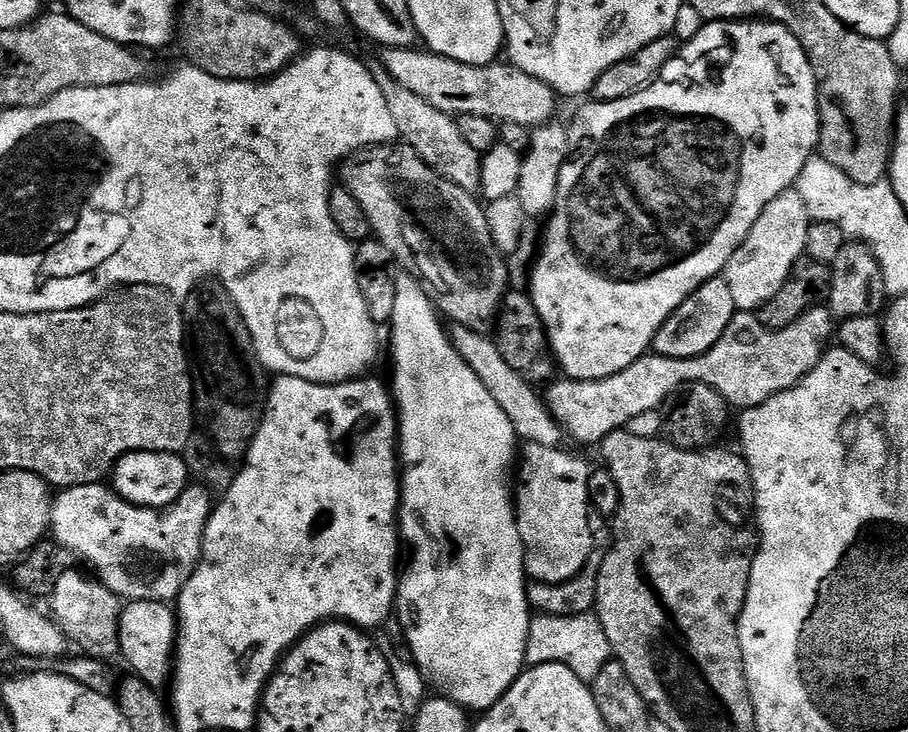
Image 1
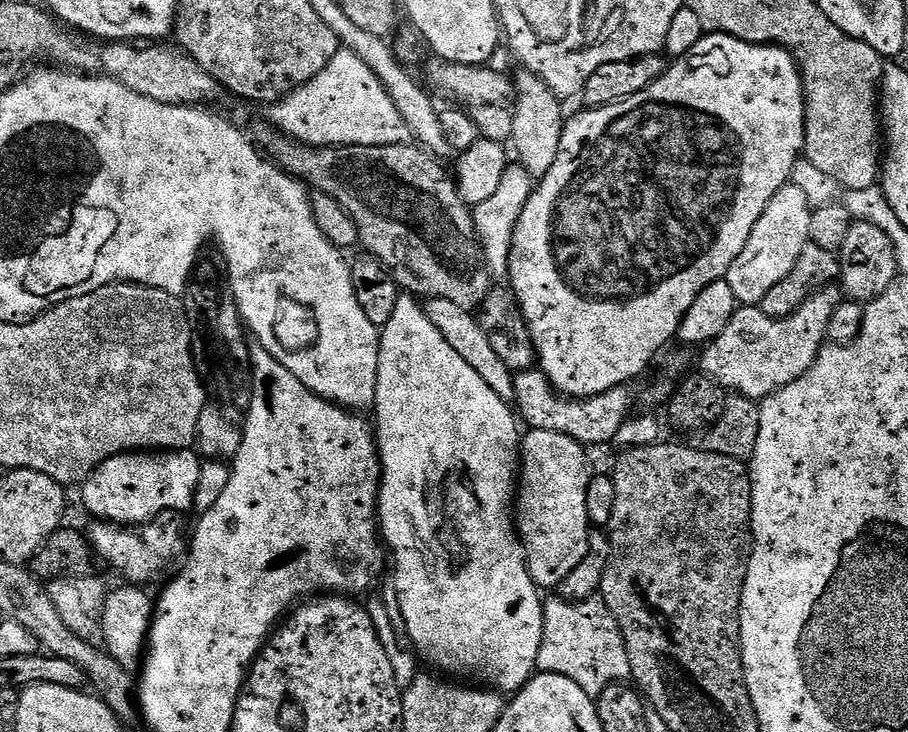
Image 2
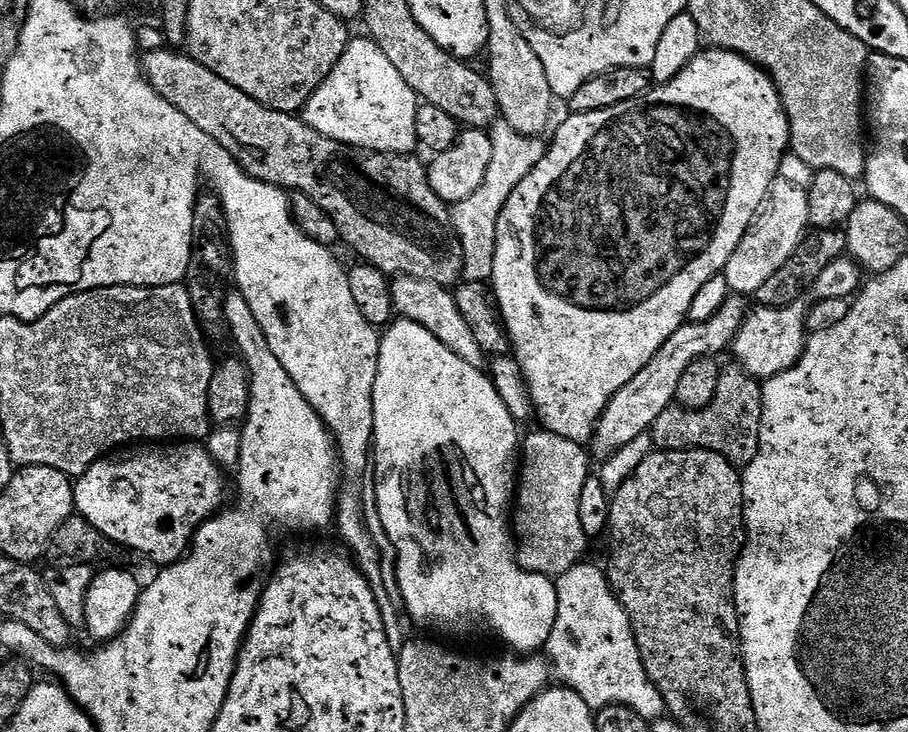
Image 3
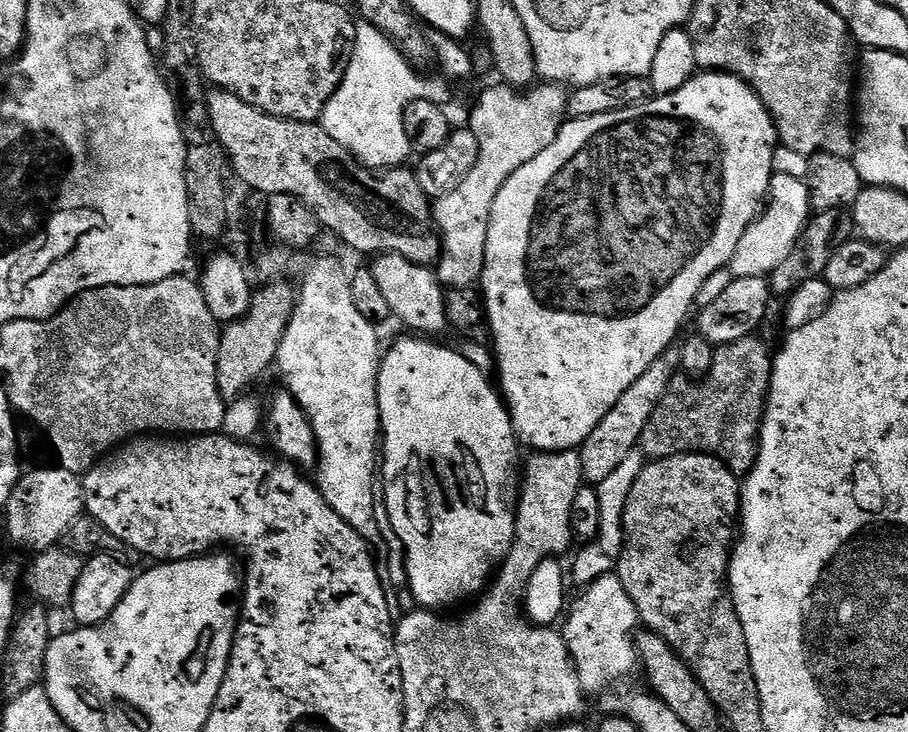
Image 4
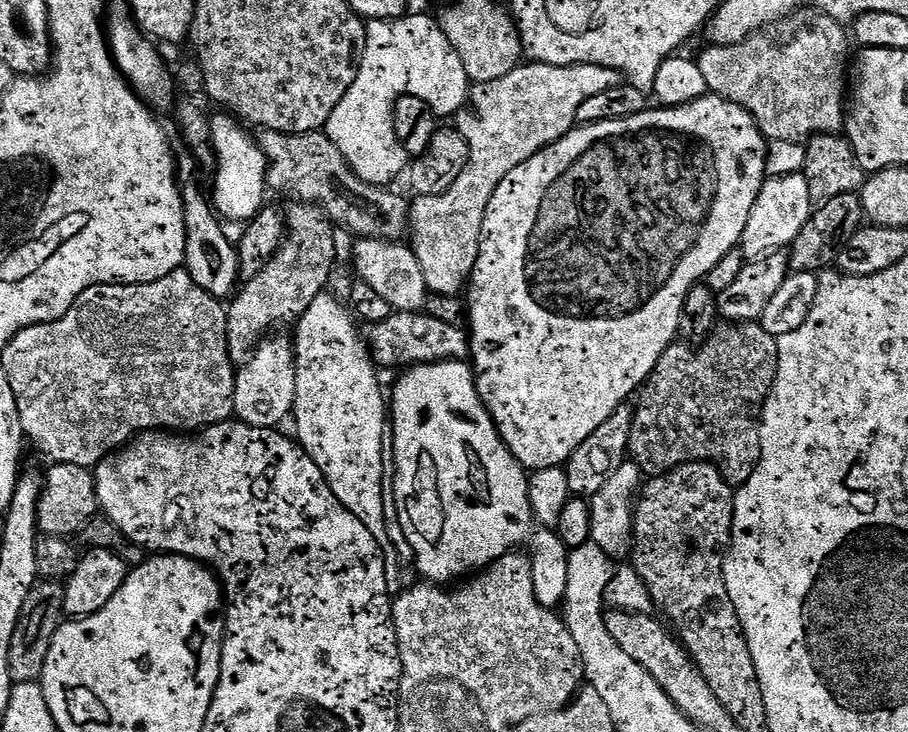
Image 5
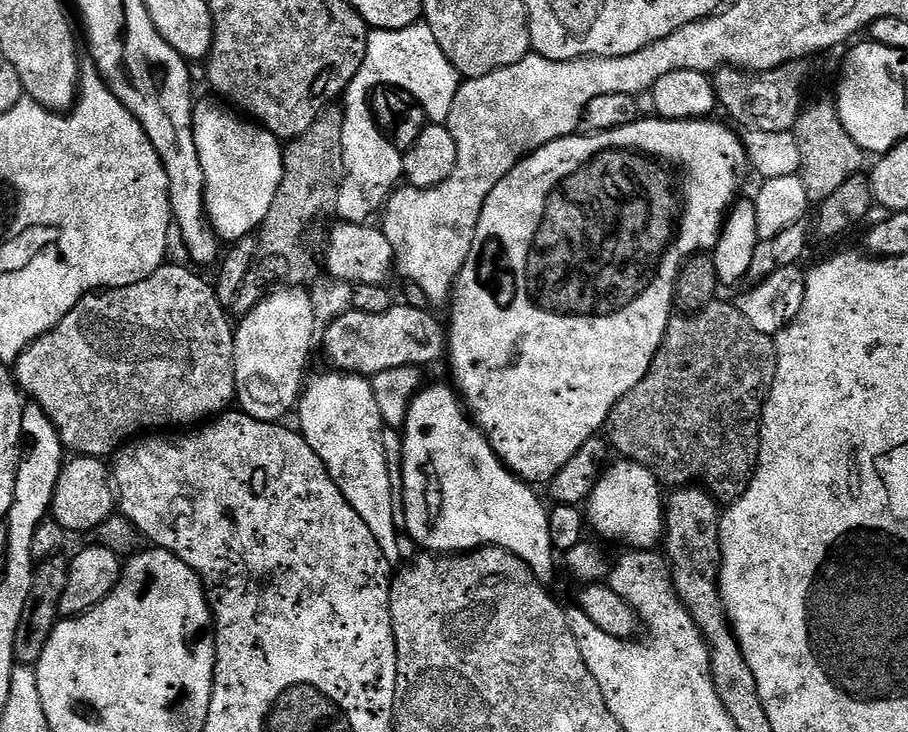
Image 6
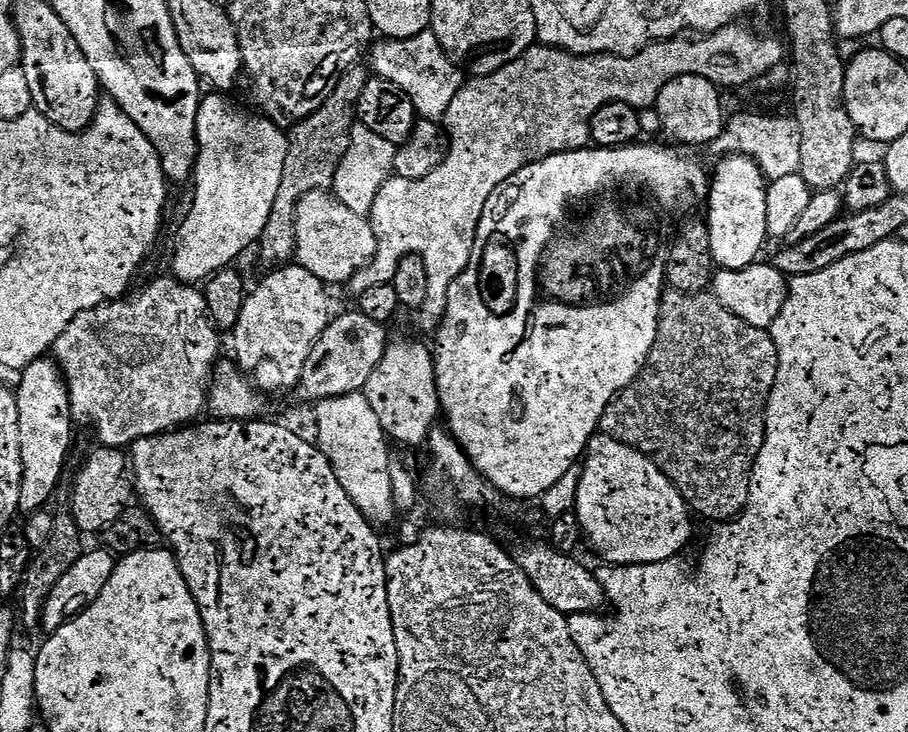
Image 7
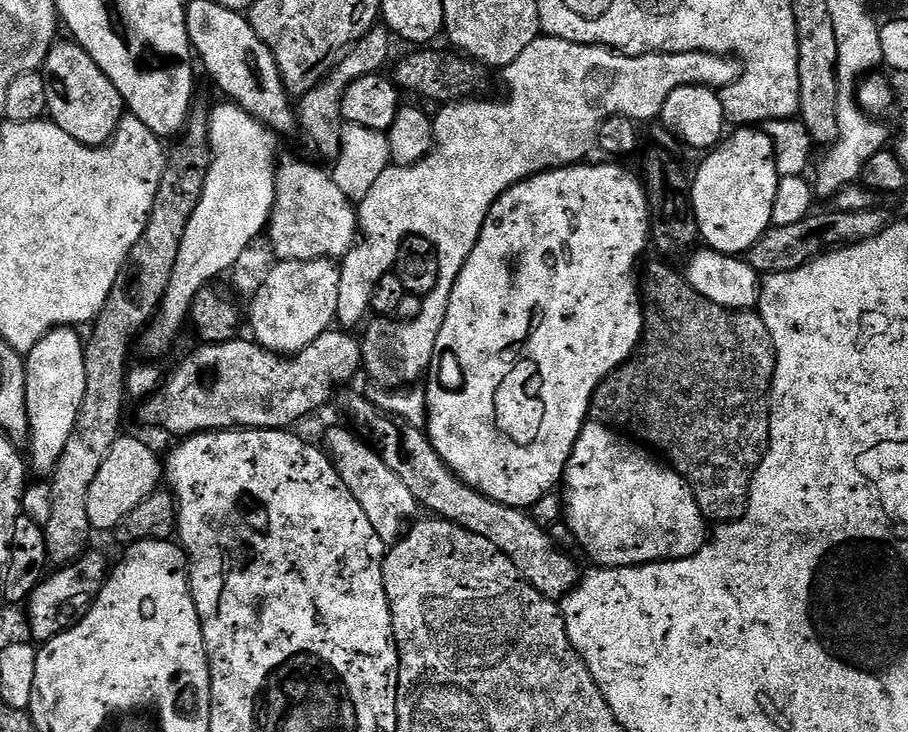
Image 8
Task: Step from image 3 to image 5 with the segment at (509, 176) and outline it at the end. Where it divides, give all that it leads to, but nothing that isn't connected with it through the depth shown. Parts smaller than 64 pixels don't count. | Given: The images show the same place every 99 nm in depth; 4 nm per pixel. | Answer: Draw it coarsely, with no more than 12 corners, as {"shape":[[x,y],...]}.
{"shape":[[521,63],[456,113],[458,182],[410,204],[429,289],[460,296],[498,182],[618,70]]}

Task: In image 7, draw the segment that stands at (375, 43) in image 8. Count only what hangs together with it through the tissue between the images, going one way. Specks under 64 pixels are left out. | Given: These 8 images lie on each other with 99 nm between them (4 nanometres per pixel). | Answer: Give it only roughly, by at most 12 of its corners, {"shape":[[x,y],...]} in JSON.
{"shape":[[355,64],[287,133],[278,198],[258,241],[268,266],[296,255],[300,200],[331,189],[370,78]]}

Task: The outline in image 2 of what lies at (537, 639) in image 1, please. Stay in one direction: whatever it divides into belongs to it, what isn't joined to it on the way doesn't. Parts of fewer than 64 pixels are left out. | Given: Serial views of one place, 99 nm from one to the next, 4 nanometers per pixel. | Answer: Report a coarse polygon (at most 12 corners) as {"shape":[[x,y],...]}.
{"shape":[[602,598],[544,600],[537,669],[590,697],[631,677]]}

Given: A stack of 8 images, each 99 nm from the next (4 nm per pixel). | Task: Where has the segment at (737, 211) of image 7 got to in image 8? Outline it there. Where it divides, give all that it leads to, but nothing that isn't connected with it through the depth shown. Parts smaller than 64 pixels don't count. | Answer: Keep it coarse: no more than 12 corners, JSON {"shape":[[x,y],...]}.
{"shape":[[720,141],[690,180],[700,240],[743,257],[773,227],[774,142]]}

